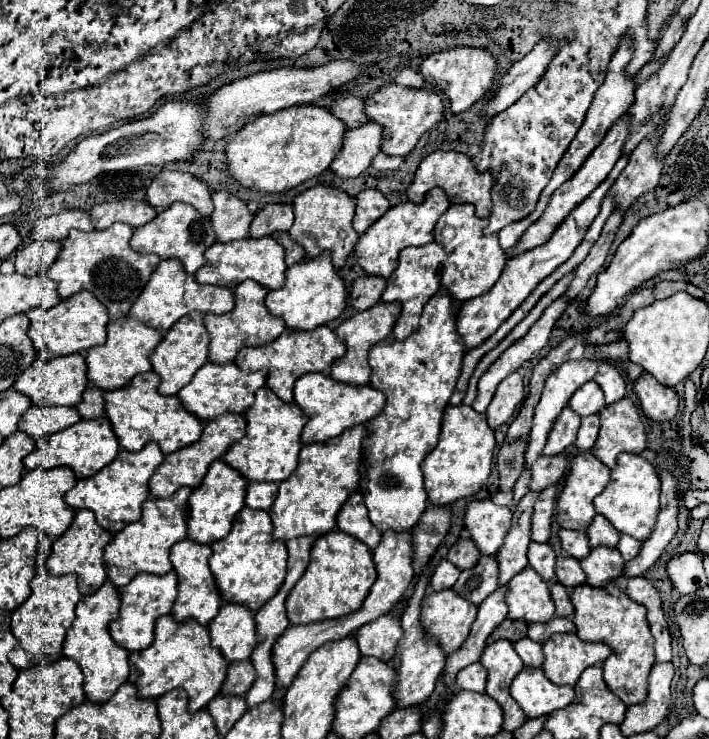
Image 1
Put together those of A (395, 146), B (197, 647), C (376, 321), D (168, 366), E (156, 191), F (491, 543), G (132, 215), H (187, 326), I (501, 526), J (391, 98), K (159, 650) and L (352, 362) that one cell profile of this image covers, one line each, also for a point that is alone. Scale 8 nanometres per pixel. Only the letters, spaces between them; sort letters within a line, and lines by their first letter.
A J
B K
C L
D H
E
F I
G

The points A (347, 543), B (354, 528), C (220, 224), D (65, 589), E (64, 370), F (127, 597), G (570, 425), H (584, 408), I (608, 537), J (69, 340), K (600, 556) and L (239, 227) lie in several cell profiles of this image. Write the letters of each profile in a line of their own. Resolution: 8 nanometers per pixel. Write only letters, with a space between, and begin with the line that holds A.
A
B
C L
D
E
F
G
H
I
J
K

